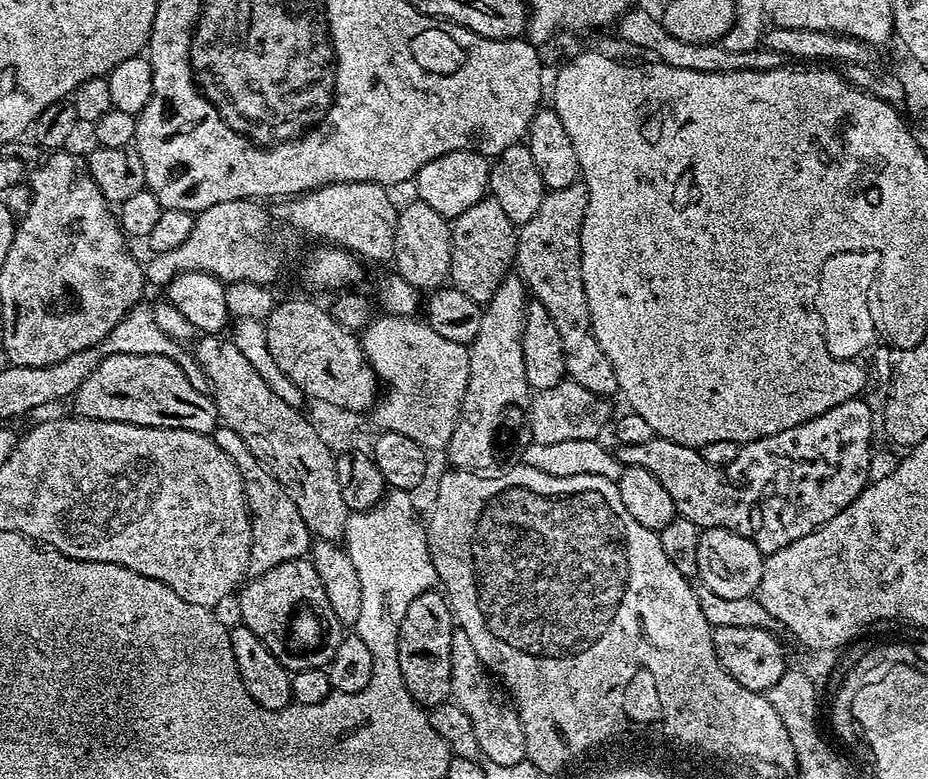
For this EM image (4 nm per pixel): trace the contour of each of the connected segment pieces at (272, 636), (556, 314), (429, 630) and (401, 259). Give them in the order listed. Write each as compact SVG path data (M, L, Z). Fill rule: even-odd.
M311 559L282 562L261 576L252 576L239 589L240 617L242 623L286 666L289 672L301 672L311 668L327 669L334 658L334 650L344 640L345 625L338 622L326 598L322 578L314 570Z
M582 182L562 186L562 190L545 191L542 206L538 206L538 214L534 214L530 222L519 225L515 267L527 285L527 291L535 299L540 300L542 306L546 306L546 311L549 312L550 319L554 321L554 327L558 330L558 338L562 338L562 354L566 358L567 379L578 382L578 386L586 386L590 394L612 398L612 395L615 397L618 392L618 378L614 374L614 366L610 366L610 358L606 358L602 346L598 346L598 338L594 338L592 333L590 306L586 302L586 290L582 282L580 235L587 209L588 187Z
M433 590L418 594L418 598L406 606L406 618L402 618L398 634L394 637L394 663L402 670L406 690L410 690L410 694L425 709L431 710L451 697L450 642L453 631L454 617L448 597L443 591Z
M419 198L413 199L413 204L408 204L405 208L403 205L399 209L392 251L392 260L396 264L395 275L406 278L406 282L415 288L435 290L449 279L451 249L452 229L449 221L438 214L438 210L426 206Z

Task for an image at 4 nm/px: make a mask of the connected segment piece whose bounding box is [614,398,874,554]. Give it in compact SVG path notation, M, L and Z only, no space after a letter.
M857 398L826 410L826 414L818 414L818 418L790 426L790 430L752 440L741 447L738 458L725 468L710 466L710 462L706 462L695 448L687 448L657 435L648 442L621 444L614 455L625 468L650 470L650 474L662 482L666 494L670 494L670 502L674 502L677 513L690 518L690 522L702 530L721 528L742 534L742 538L750 538L760 552L767 554L782 550L782 546L790 546L790 542L798 542L798 538L806 538L806 534L818 530L830 522L834 514L854 502L854 498L858 498L860 491L870 483L868 464L873 451L872 408L864 398Z

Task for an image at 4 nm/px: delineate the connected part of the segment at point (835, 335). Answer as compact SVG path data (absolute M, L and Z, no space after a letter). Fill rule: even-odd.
M874 251L843 252L822 262L816 283L816 318L824 333L826 350L839 360L856 360L876 340L877 317L874 304L868 299L876 284L876 275L882 272L880 254ZM873 316L873 317L872 317Z

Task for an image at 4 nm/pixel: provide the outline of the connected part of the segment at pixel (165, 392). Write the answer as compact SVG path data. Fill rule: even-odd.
M120 353L106 357L77 389L74 402L76 402L75 415L85 420L126 422L151 428L181 428L205 434L215 433L218 427L216 401L211 396L194 390L183 370L168 357Z

